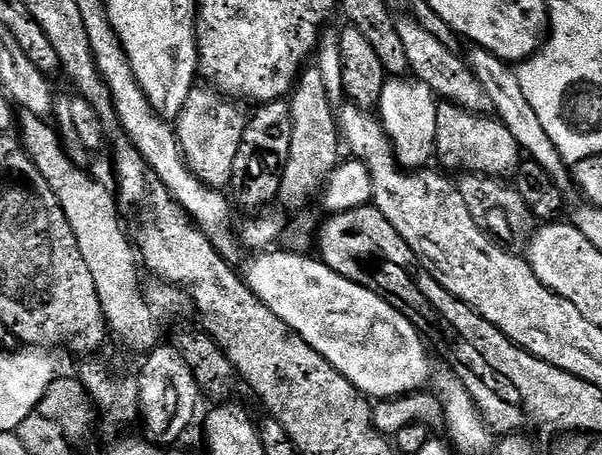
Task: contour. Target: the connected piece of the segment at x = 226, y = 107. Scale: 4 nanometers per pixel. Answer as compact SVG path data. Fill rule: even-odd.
M195 88L190 91L188 100L182 106L176 119L178 143L184 160L197 178L206 186L229 187L230 177L240 148L242 133L246 131L247 115L237 110L231 99L213 88Z

